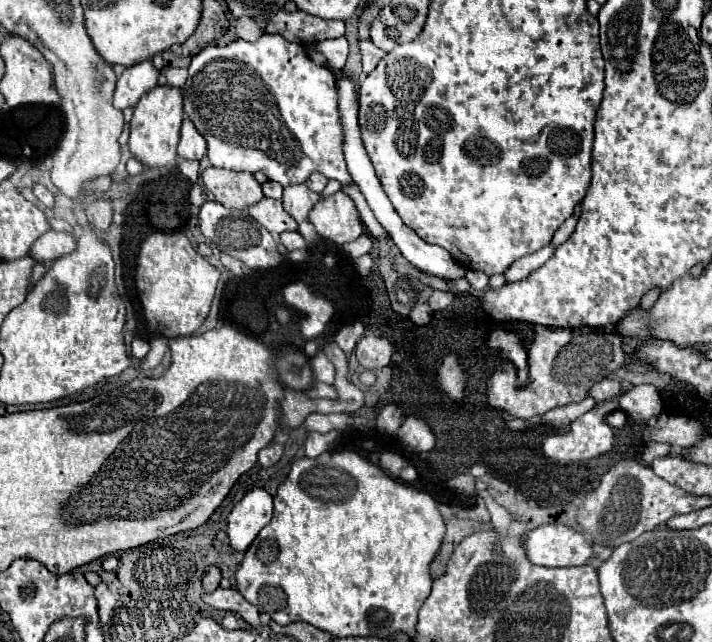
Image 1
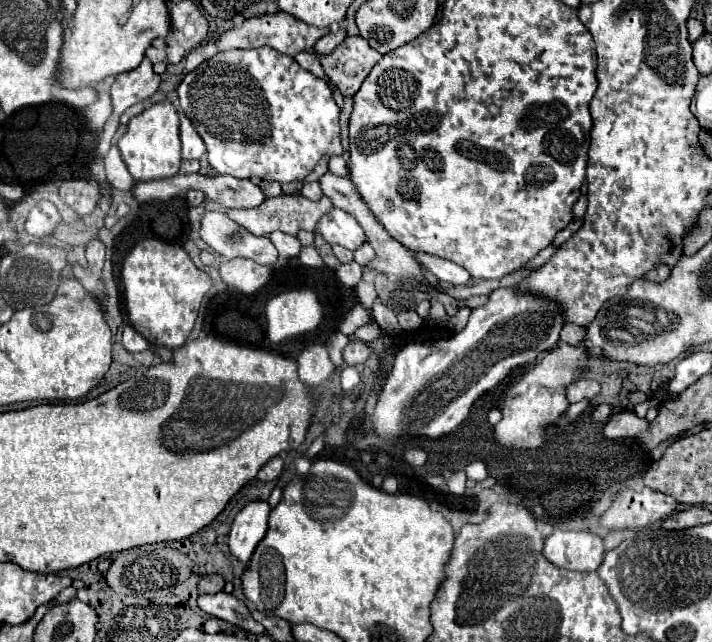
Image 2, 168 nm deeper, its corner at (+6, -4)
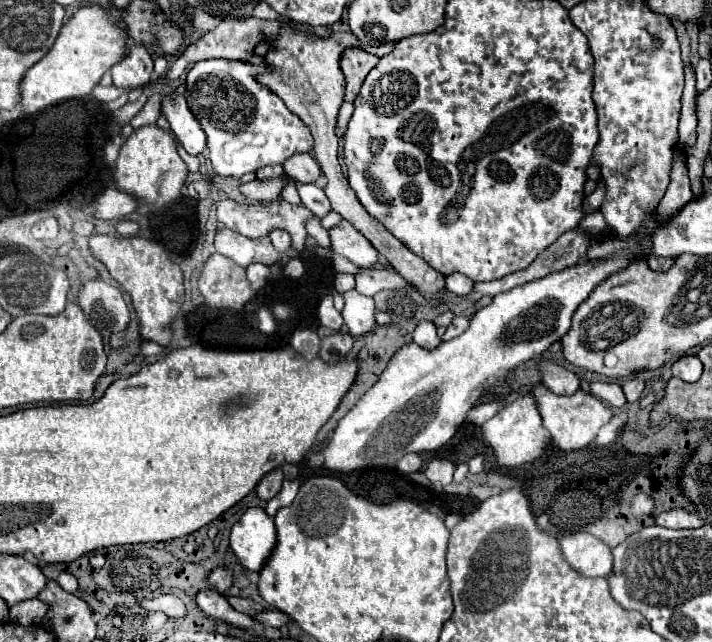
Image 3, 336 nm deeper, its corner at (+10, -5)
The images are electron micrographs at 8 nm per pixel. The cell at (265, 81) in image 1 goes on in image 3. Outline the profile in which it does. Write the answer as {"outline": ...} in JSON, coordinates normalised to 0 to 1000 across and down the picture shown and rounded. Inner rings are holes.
{"outline":[[[289,92],[275,98],[261,117],[261,157],[275,188],[289,207],[298,260],[312,276],[340,276],[362,263],[390,254],[399,257],[419,238],[441,229],[435,201],[413,179],[399,157],[362,129],[362,117],[382,111],[379,101],[354,101],[346,95]]]}

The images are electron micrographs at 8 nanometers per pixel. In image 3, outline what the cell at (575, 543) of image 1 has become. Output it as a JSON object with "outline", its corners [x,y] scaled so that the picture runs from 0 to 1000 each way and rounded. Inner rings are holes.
{"outline":[[[815,827],[787,840],[789,868],[820,899],[851,899],[860,889],[860,861],[840,836]]]}

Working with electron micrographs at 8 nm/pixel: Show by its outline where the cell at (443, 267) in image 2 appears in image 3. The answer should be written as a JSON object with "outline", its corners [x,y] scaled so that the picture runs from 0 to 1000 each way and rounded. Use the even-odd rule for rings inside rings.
{"outline":[[[632,425],[632,428],[626,428],[626,450],[635,453],[635,456],[654,460],[663,450],[663,444],[666,444],[666,438],[657,435],[649,425]]]}

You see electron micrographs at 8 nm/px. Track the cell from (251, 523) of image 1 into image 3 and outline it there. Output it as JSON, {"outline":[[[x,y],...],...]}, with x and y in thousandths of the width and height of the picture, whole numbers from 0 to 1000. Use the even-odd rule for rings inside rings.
{"outline":[[[365,790],[346,793],[337,812],[326,818],[323,855],[329,858],[334,874],[351,889],[360,893],[365,889],[385,849],[388,849],[385,812]]]}

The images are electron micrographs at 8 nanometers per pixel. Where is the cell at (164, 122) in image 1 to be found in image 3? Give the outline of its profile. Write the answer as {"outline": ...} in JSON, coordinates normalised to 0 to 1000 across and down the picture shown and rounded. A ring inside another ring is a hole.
{"outline":[[[202,195],[188,201],[188,207],[174,220],[163,248],[163,291],[169,298],[180,298],[199,310],[213,326],[225,326],[236,316],[253,310],[253,294],[261,282],[264,260],[250,241],[247,213],[242,204],[230,204],[222,195]]]}

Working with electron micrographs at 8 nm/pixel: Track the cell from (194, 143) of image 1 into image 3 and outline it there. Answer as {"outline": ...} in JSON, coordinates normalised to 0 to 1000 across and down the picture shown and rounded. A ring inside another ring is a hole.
{"outline":[[[233,148],[228,157],[228,176],[233,179],[239,201],[244,204],[256,229],[267,241],[281,241],[289,229],[289,210],[278,188],[272,185],[270,173],[264,170],[261,154],[256,148],[247,154],[239,154],[239,148]]]}

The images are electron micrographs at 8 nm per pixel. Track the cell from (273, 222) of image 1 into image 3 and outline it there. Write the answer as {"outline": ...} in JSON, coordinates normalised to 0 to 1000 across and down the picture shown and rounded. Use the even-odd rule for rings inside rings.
{"outline":[[[317,310],[317,313],[309,313],[309,316],[306,316],[306,344],[309,344],[315,354],[320,354],[320,357],[326,357],[326,360],[331,360],[331,363],[340,363],[343,369],[354,369],[354,372],[357,372],[357,369],[376,366],[376,363],[385,360],[385,357],[399,357],[399,360],[407,363],[407,369],[410,369],[410,385],[413,385],[416,394],[430,391],[430,344],[438,341],[438,338],[449,341],[449,347],[452,347],[455,357],[469,354],[469,350],[480,341],[472,329],[463,329],[461,335],[447,338],[447,335],[441,335],[438,329],[433,329],[427,319],[407,319],[407,316],[402,316],[402,313],[331,316],[331,313]]]}

